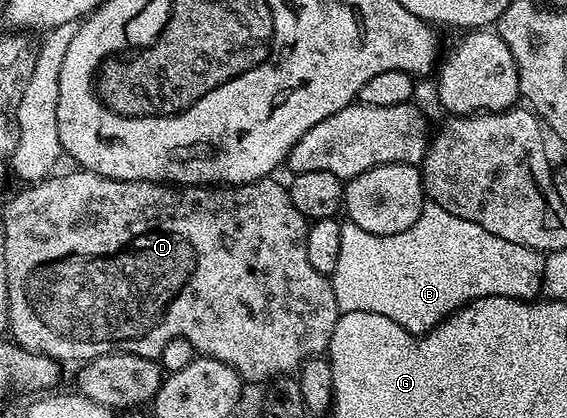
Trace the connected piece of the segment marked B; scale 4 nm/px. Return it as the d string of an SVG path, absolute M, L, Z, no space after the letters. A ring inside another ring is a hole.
M431 201L425 202L422 213L418 213L418 221L414 221L414 225L410 225L410 229L406 229L402 233L375 235L374 233L366 233L366 229L358 229L358 225L350 222L345 222L341 226L340 233L342 235L342 249L338 253L338 265L330 278L334 289L334 297L338 301L341 312L382 313L382 317L390 317L390 321L402 325L402 329L406 329L411 335L424 335L455 313L459 307L465 307L467 303L472 303L475 299L510 297L511 299L532 301L541 294L544 285L544 255L541 252L530 249L526 245L514 245L514 241L502 241L502 237L494 237L494 233L482 229L482 225L474 225L474 221L465 221L463 217L454 217L454 213L446 213L446 209L442 209L442 205Z

